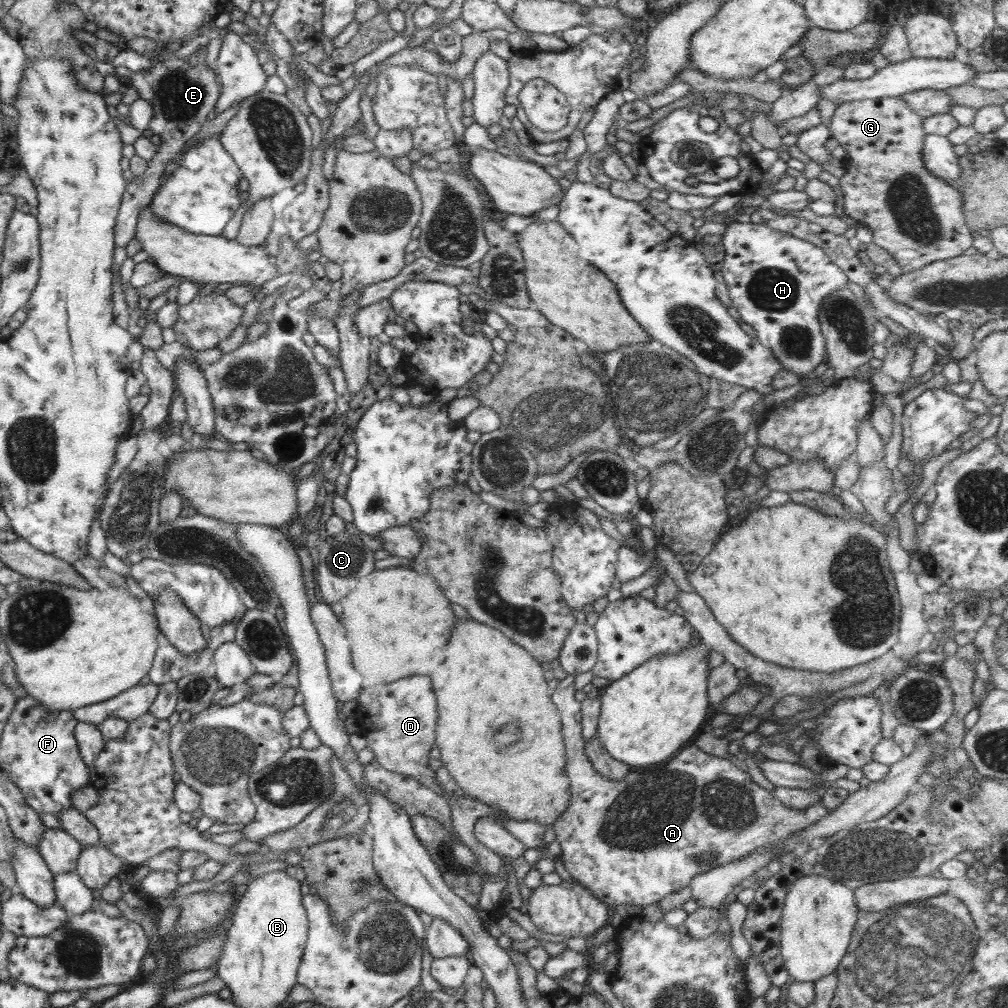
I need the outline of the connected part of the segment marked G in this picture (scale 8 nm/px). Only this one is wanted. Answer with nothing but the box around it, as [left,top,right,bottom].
[829,97,974,271]

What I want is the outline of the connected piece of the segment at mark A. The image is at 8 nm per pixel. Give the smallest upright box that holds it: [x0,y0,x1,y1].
[551,675,832,908]

